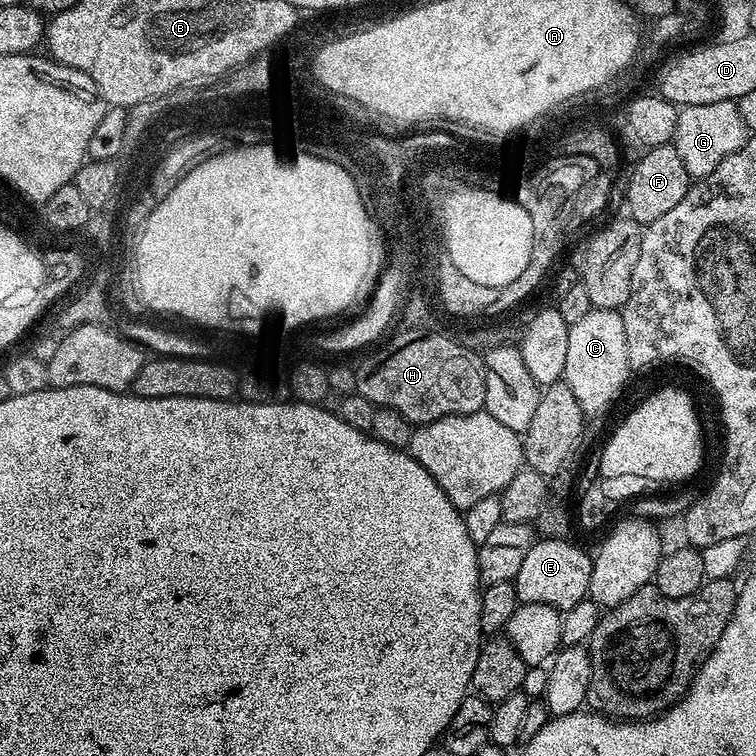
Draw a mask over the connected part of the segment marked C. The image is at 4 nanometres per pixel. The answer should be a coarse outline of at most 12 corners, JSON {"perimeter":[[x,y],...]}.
{"perimeter":[[615,308],[568,329],[563,383],[585,414],[604,412],[628,380]]}

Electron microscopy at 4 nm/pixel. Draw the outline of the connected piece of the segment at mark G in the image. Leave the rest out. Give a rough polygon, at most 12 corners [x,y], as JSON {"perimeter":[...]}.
{"perimeter":[[737,101],[686,104],[671,147],[709,176],[749,135]]}

